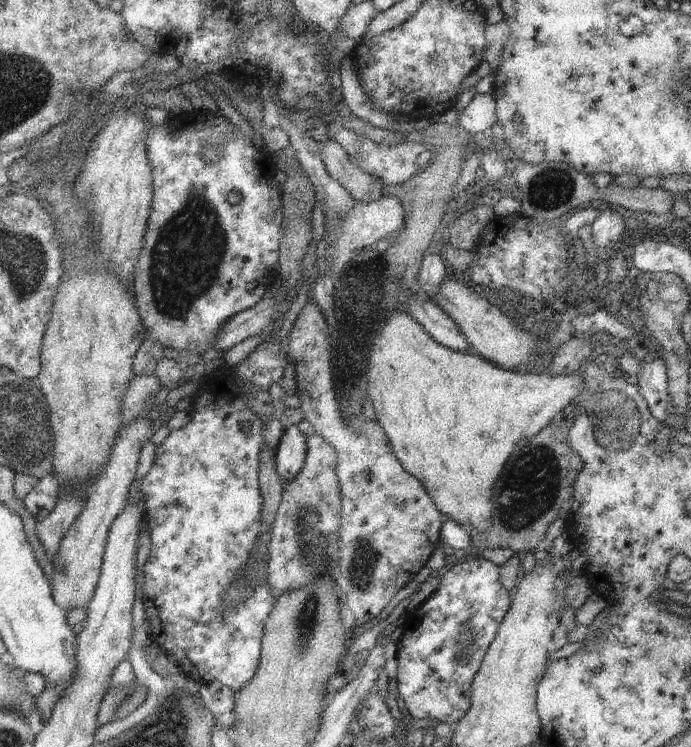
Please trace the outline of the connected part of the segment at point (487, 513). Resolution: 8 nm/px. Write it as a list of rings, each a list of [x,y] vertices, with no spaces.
[[[394,311],[390,313],[390,320],[384,324],[380,336],[374,340],[374,356],[371,355],[370,365],[370,398],[374,400],[373,404],[376,408],[378,421],[384,426],[385,432],[395,446],[399,459],[403,462],[404,468],[407,468],[412,475],[416,475],[426,486],[429,493],[433,496],[435,503],[439,506],[445,520],[455,520],[465,529],[475,528],[477,531],[484,533],[489,531],[493,522],[490,520],[492,516],[492,486],[496,484],[496,480],[500,478],[500,472],[504,470],[502,464],[510,458],[514,446],[520,440],[530,440],[540,432],[547,424],[550,424],[552,418],[557,412],[560,412],[571,400],[577,400],[586,393],[585,381],[581,372],[572,375],[533,375],[526,373],[514,373],[505,371],[500,367],[492,364],[483,357],[478,356],[475,352],[462,352],[440,343],[428,332],[428,329],[418,321],[410,312]]]

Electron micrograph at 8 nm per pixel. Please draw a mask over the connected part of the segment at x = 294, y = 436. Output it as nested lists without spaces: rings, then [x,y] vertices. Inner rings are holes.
[[[298,425],[284,430],[277,448],[277,469],[286,481],[295,479],[305,469],[309,453],[308,437]]]

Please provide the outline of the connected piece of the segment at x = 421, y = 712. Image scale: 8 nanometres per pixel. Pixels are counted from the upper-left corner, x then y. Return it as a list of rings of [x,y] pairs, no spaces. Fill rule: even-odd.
[[[480,555],[475,560],[448,567],[442,575],[442,586],[424,603],[416,605],[404,625],[404,632],[398,643],[398,690],[402,706],[416,721],[430,724],[436,720],[438,723],[446,722],[454,726],[464,718],[471,703],[470,684],[482,664],[486,650],[497,635],[500,623],[510,610],[512,595],[513,593],[502,586],[499,566]],[[465,624],[470,624],[476,630],[476,644],[470,650],[465,650],[462,644]],[[466,652],[472,656],[472,660],[467,664],[461,664],[458,658],[462,658]]]

